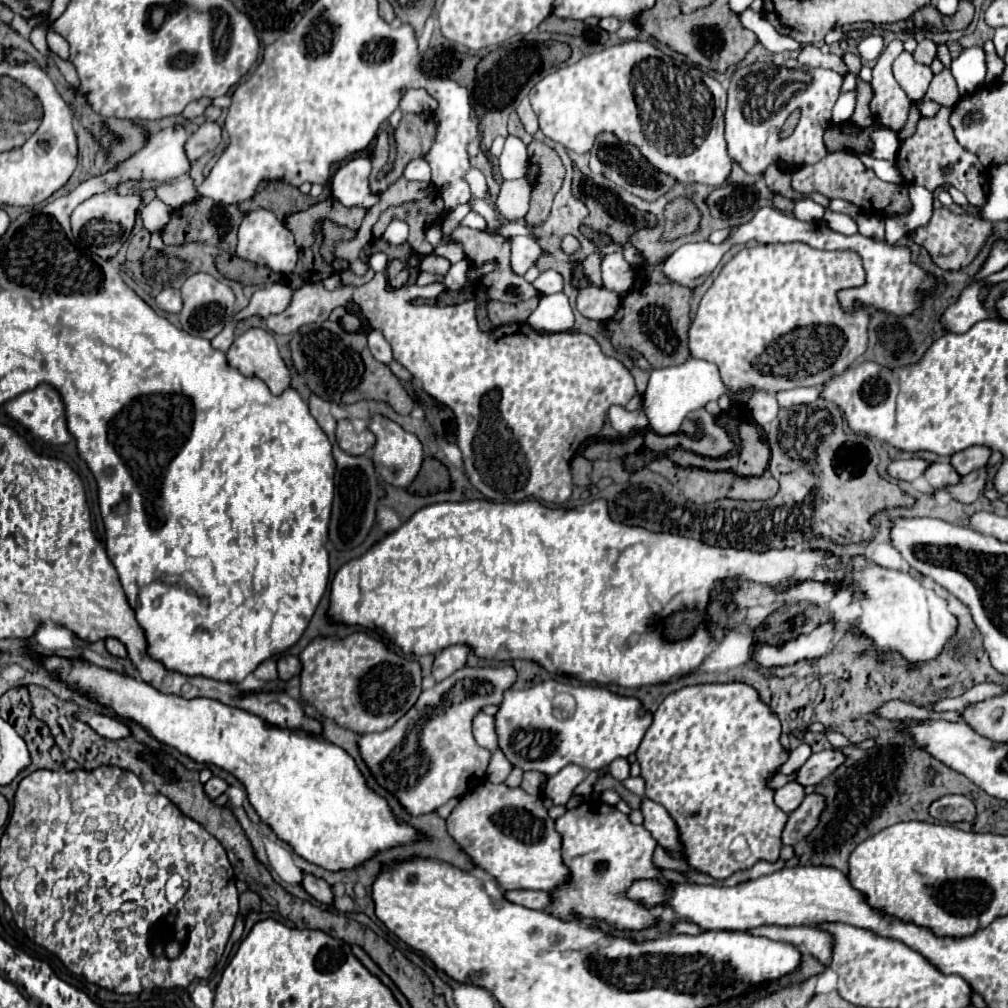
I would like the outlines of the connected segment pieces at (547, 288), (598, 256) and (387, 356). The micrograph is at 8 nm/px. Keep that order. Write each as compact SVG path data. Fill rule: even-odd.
M552 270L546 272L544 280L542 280L542 274L538 276L538 280L534 282L534 286L544 292L544 294L552 294L552 292L560 292L562 290L562 278L558 274L554 274Z
M596 250L592 252L588 258L582 260L582 266L584 266L584 274L592 280L594 286L602 286L602 276L600 276L600 264L602 264L602 256L604 252Z
M378 330L368 332L368 348L370 348L372 356L376 360L380 360L382 364L392 362L392 350L390 350L390 344L386 342L386 338L382 336L382 332L378 332Z

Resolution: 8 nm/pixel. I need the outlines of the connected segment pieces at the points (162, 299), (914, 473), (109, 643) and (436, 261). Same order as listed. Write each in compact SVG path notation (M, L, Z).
M164 288L158 296L156 296L156 306L162 312L170 312L170 314L178 314L182 310L182 298L180 292L174 288Z
M910 458L910 460L894 460L888 464L888 476L894 480L916 480L918 476L924 474L924 470L930 466L930 462L920 460L920 458Z
M106 638L106 648L116 658L126 658L128 656L126 654L126 646L120 640L116 640L116 638Z
M424 258L420 262L420 270L422 272L432 272L432 274L446 274L448 272L448 260L446 258Z

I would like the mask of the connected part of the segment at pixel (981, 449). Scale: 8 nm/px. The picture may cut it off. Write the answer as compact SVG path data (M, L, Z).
M974 446L974 448L966 448L962 452L956 452L952 458L950 458L950 464L952 468L960 474L960 476L966 476L970 474L972 470L978 470L982 466L986 466L988 458L990 458L990 448L986 446Z

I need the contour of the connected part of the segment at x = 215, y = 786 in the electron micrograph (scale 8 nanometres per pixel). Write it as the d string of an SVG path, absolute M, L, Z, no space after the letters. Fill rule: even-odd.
M212 776L212 778L204 784L204 790L206 790L206 794L208 794L210 798L218 798L220 794L226 792L226 788L228 788L226 780L222 780L222 778L218 778L218 776Z

